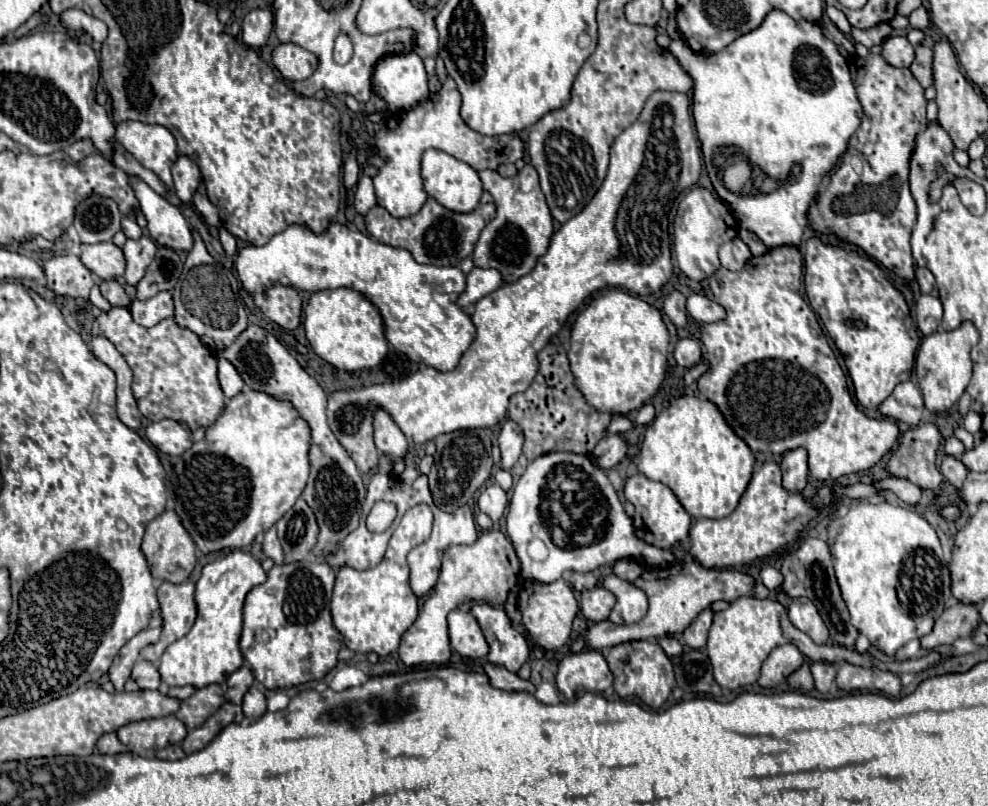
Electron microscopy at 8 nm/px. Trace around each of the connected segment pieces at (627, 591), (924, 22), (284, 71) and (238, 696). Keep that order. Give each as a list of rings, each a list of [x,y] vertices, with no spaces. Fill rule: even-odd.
[[[607,575],[603,579],[603,587],[613,591],[617,597],[617,603],[609,615],[609,621],[621,625],[621,623],[637,623],[647,613],[647,595],[635,587],[633,583],[619,579],[617,575]]]
[[[919,7],[919,9],[915,9],[911,15],[909,15],[909,23],[911,23],[911,27],[915,27],[915,29],[927,29],[929,27],[929,13],[927,13],[927,9],[925,7]]]
[[[279,43],[273,49],[273,65],[279,69],[283,79],[301,81],[307,79],[317,69],[317,57],[311,51],[295,43]]]
[[[243,665],[241,669],[237,669],[235,673],[229,675],[227,679],[227,691],[225,691],[225,699],[231,701],[231,703],[241,703],[243,695],[247,693],[247,689],[251,687],[253,683],[253,673],[247,665]]]

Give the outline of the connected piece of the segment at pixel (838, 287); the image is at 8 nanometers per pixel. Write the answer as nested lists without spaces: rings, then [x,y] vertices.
[[[809,239],[805,243],[805,293],[815,313],[819,313],[827,333],[841,351],[849,377],[855,387],[855,397],[865,409],[877,409],[895,389],[895,385],[909,381],[915,367],[915,351],[919,347],[919,333],[911,319],[909,307],[903,295],[885,279],[883,269],[867,257],[855,251],[847,253],[839,247],[823,245],[819,239]]]

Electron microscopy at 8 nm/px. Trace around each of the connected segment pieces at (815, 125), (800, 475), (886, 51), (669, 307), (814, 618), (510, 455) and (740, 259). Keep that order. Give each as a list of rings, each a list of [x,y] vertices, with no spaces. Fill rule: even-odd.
[[[779,9],[769,11],[767,17],[763,19],[763,23],[761,23],[755,31],[749,31],[747,35],[741,35],[739,39],[735,39],[733,43],[729,43],[729,45],[727,45],[723,51],[719,51],[719,53],[695,53],[695,51],[691,51],[691,47],[687,47],[687,43],[685,43],[683,39],[673,39],[671,45],[669,45],[669,51],[675,55],[675,59],[679,61],[679,65],[693,77],[693,109],[691,109],[691,111],[693,111],[697,135],[699,135],[699,141],[701,141],[703,159],[705,159],[705,163],[707,163],[707,171],[709,171],[711,183],[713,183],[715,191],[719,193],[719,197],[731,207],[731,211],[733,211],[735,219],[739,221],[739,225],[741,225],[743,229],[747,229],[747,231],[753,231],[753,233],[765,243],[765,247],[773,249],[773,247],[781,247],[781,245],[799,245],[799,243],[801,243],[801,237],[803,237],[803,229],[805,229],[805,225],[807,225],[807,207],[809,207],[809,203],[815,199],[815,193],[817,193],[817,189],[819,189],[819,183],[821,183],[823,175],[829,173],[829,171],[835,167],[839,155],[845,153],[845,149],[847,149],[849,137],[857,131],[857,127],[859,127],[859,123],[861,123],[861,113],[863,113],[863,109],[861,109],[861,103],[857,101],[857,95],[855,95],[855,87],[853,87],[853,81],[851,81],[851,73],[849,73],[847,59],[839,53],[839,49],[837,49],[837,45],[835,45],[833,41],[825,39],[825,35],[821,33],[821,27],[819,27],[817,23],[811,23],[811,21],[805,21],[805,19],[803,19],[803,21],[795,21],[795,19],[791,19],[785,11],[779,11]],[[803,45],[813,45],[813,47],[809,47],[813,55],[811,55],[809,59],[803,59],[805,63],[797,63],[797,71],[795,71],[793,61],[795,61],[797,49],[803,47]],[[711,143],[713,143],[713,145],[717,145],[717,143],[733,143],[735,147],[745,149],[747,159],[761,159],[761,167],[765,167],[765,171],[769,171],[769,177],[773,177],[773,179],[777,181],[777,185],[779,185],[777,191],[763,193],[763,195],[735,195],[735,193],[731,193],[731,191],[723,185],[723,181],[719,181],[719,179],[715,177],[715,169],[711,167]]]
[[[803,447],[791,449],[783,453],[781,459],[781,471],[783,471],[783,487],[787,491],[801,491],[807,483],[807,451]]]
[[[891,35],[881,43],[881,47],[881,57],[893,67],[909,67],[915,59],[913,45],[905,37]]]
[[[673,291],[663,301],[665,315],[673,321],[675,327],[685,327],[687,323],[687,309],[685,309],[685,295],[679,291]]]
[[[807,597],[795,599],[795,601],[789,605],[789,621],[791,621],[799,631],[803,631],[805,635],[809,635],[815,643],[819,643],[819,645],[827,643],[829,631],[827,631],[823,619],[819,617],[817,607],[815,607]]]
[[[507,421],[499,433],[499,447],[501,447],[501,469],[511,469],[519,455],[523,445],[523,433],[517,423]]]
[[[733,239],[729,243],[723,243],[719,249],[719,259],[721,259],[723,267],[729,271],[739,271],[747,263],[749,257],[751,257],[751,253],[741,239]]]

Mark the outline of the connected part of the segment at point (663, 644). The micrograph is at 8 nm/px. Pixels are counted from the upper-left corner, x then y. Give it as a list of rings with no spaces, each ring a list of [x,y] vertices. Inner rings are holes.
[[[659,637],[657,639],[657,643],[659,643],[659,647],[669,655],[669,657],[675,657],[675,655],[679,655],[681,651],[683,651],[683,647],[681,647],[681,643],[675,639],[675,637]]]

